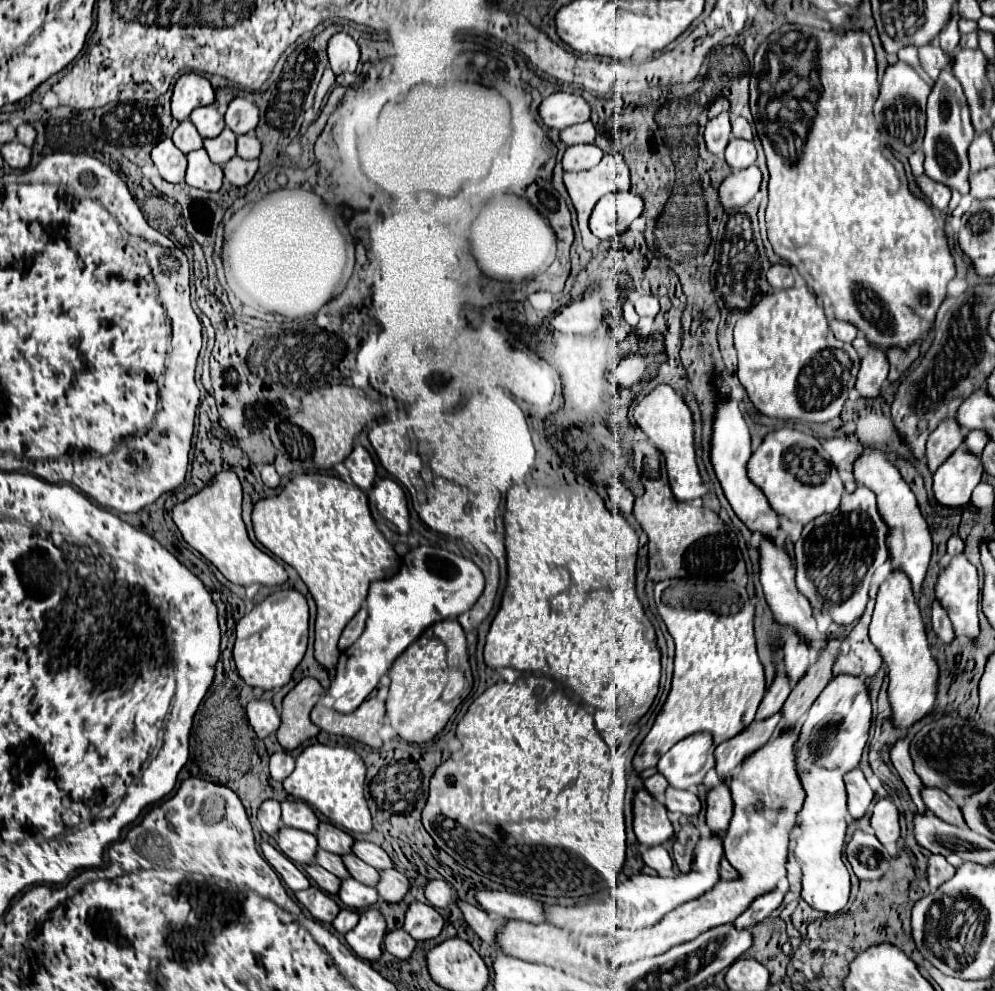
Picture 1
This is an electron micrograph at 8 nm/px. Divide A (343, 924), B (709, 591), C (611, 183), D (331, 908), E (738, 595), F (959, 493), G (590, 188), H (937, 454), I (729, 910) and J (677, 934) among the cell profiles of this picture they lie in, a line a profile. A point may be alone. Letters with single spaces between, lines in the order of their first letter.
A
B E
C G
D
F
H
I J

